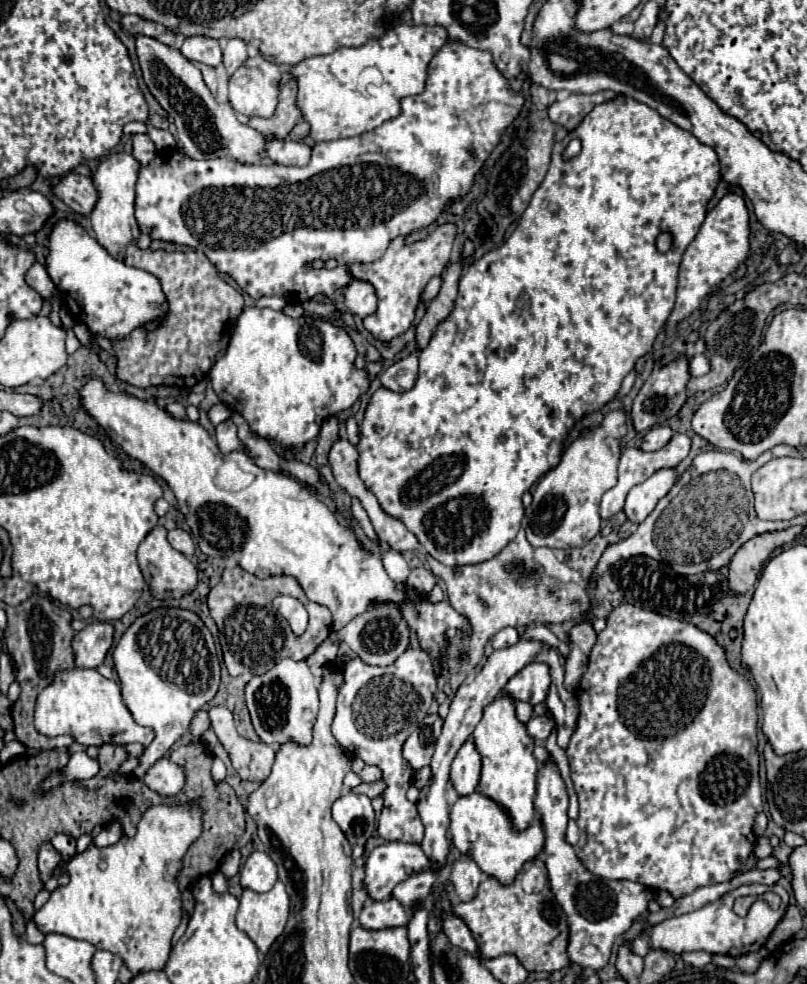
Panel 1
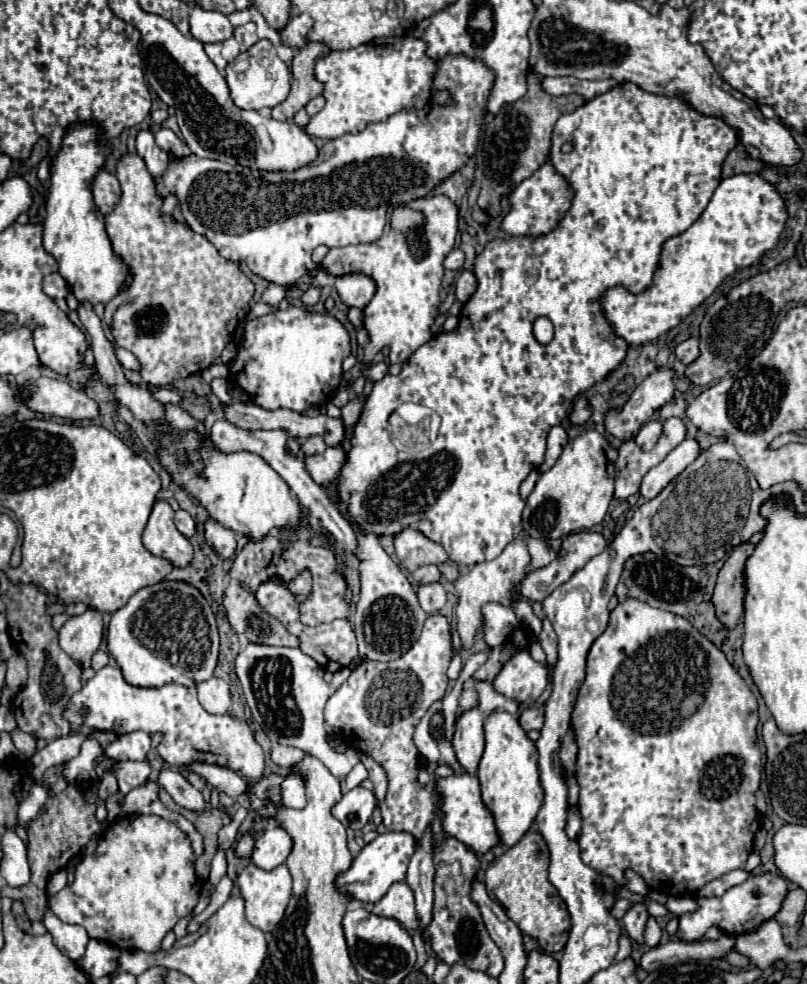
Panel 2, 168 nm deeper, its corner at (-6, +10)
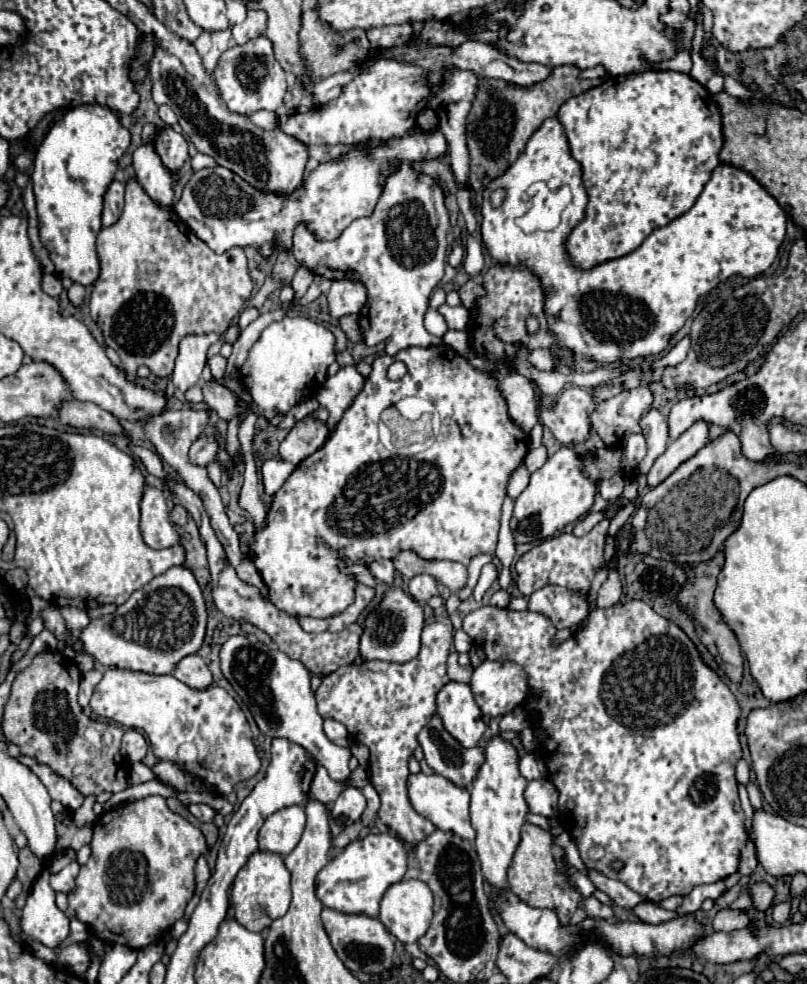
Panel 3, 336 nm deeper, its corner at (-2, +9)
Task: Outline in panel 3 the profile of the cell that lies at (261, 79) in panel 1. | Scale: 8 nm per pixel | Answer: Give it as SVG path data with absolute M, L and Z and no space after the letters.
M257 37L243 45L235 45L227 49L215 67L213 77L217 83L219 95L229 107L229 111L239 115L251 115L259 109L277 111L283 105L283 97L287 93L285 71L275 59L273 45L267 37Z

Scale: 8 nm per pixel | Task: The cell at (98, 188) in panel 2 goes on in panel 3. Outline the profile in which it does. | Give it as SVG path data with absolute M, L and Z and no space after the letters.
M113 181L105 193L105 207L103 207L103 227L113 225L121 211L123 211L123 195L125 195L125 185L119 181Z

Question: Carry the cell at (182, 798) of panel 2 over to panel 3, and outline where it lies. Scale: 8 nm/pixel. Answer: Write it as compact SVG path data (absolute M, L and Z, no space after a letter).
M187 805L187 809L189 809L199 821L203 821L203 823L211 823L213 817L217 815L209 805Z

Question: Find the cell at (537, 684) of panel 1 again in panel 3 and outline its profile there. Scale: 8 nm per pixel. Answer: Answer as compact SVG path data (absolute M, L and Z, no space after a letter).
M485 659L473 669L471 689L483 715L501 717L527 697L527 673L511 661L499 663Z

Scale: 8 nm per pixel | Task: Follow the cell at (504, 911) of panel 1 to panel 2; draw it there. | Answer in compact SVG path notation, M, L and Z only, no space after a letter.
M527 832L519 844L501 854L501 858L495 858L485 872L485 882L491 900L495 900L507 912L519 930L537 940L539 950L555 954L565 948L571 922L563 898L547 880L547 866L547 844L543 836Z

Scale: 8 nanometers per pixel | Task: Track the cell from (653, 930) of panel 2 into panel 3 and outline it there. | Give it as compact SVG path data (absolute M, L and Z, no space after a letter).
M643 901L643 903L635 905L633 913L645 923L663 923L663 921L677 917L677 911L667 911L661 905L657 905L655 901Z

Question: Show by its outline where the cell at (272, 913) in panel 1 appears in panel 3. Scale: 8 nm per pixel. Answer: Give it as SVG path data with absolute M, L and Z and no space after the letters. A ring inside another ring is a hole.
M255 851L247 863L237 873L233 887L231 887L231 901L235 907L235 919L247 927L249 931L261 931L263 927L269 927L275 919L283 917L287 913L287 907L291 903L291 889L289 889L289 871L283 863L283 857L277 853L267 851ZM257 907L263 907L263 913L257 913Z

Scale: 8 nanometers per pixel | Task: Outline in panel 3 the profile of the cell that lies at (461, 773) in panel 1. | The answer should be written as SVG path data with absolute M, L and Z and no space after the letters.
M449 681L437 693L437 715L443 721L443 727L463 745L475 747L485 733L485 723L481 709L477 707L471 687Z

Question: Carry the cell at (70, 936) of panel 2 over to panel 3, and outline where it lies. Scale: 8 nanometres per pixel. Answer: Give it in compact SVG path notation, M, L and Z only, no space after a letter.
M49 873L35 879L23 907L21 929L27 937L55 949L69 935L69 919L55 905L55 891L49 887Z

